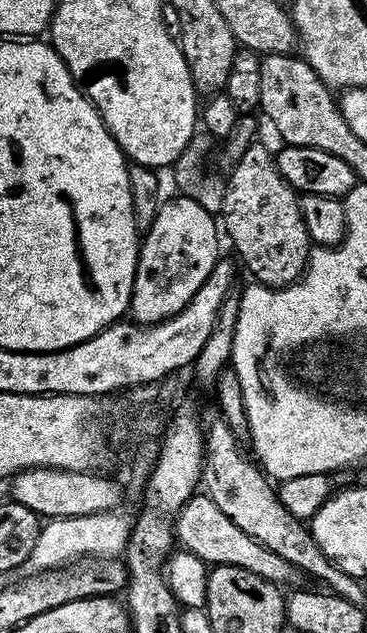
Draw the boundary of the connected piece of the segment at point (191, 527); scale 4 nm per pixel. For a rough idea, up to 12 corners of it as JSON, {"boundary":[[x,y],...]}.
{"boundary":[[200,492],[174,518],[183,549],[285,584],[294,568]]}

